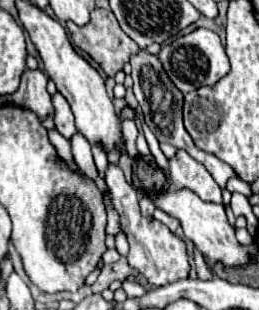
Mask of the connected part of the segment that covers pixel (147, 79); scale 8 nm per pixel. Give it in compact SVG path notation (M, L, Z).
M143 49L143 51L139 51L137 55L133 55L129 63L131 63L131 67L133 67L131 77L133 77L135 97L137 97L137 101L139 101L139 107L141 107L143 113L145 113L145 121L147 121L149 129L155 133L155 137L157 137L159 141L167 141L167 143L175 145L177 149L187 151L191 157L195 157L197 161L201 161L201 163L207 167L207 171L213 175L213 179L217 181L217 185L219 185L221 189L225 189L225 183L227 183L231 177L235 177L237 173L235 173L227 163L223 163L221 159L213 157L211 153L203 153L201 149L195 147L193 139L189 137L187 129L183 127L183 119L181 119L183 93L181 93L181 91L173 85L173 81L167 77L167 73L163 71L157 55L151 55L151 53L147 53L147 51Z

